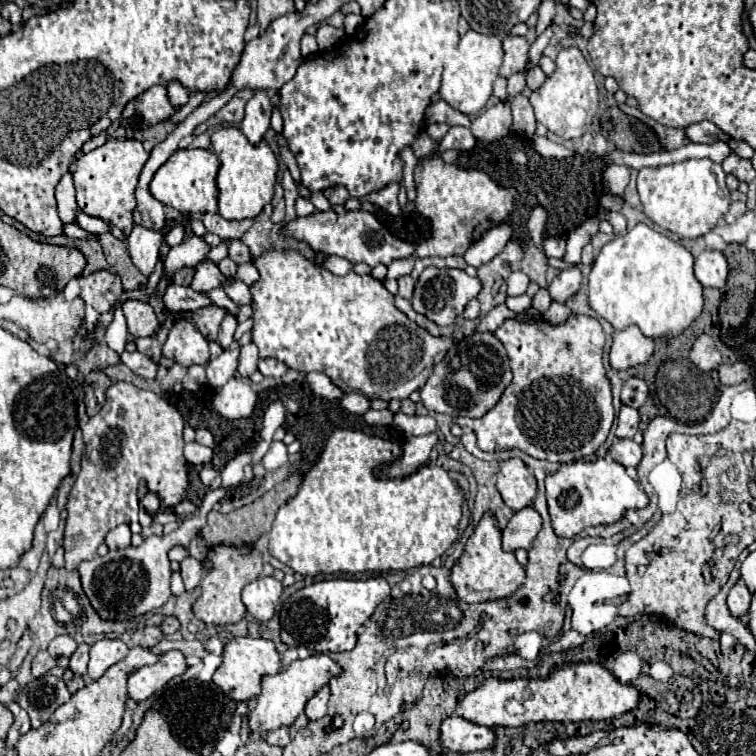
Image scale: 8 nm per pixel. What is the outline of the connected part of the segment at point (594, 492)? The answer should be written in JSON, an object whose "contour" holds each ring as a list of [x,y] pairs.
{"contour":[[[609,457],[594,462],[562,464],[558,472],[546,476],[546,492],[554,532],[562,538],[574,538],[590,526],[614,524],[626,510],[638,510],[650,502],[638,482],[628,476],[626,468]]]}

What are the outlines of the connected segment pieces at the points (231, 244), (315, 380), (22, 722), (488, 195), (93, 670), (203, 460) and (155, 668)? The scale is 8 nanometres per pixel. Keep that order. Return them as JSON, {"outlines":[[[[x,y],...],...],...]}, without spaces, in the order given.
{"outlines":[[[[240,240],[228,241],[229,258],[237,265],[241,265],[251,261],[251,254],[248,247]]],[[[310,372],[306,376],[306,380],[308,380],[310,388],[314,390],[314,394],[320,396],[320,398],[336,400],[336,398],[342,398],[344,396],[344,392],[336,384],[332,384],[332,380],[326,374],[322,374],[322,372]]],[[[12,702],[12,704],[8,704],[8,710],[14,714],[14,726],[16,726],[16,730],[18,730],[18,734],[22,736],[22,734],[26,734],[28,730],[30,730],[30,720],[28,720],[28,714],[16,704],[16,702]]],[[[430,158],[424,160],[416,166],[414,172],[416,178],[416,210],[430,218],[432,222],[432,236],[430,240],[424,240],[418,244],[416,248],[416,256],[424,258],[424,256],[450,256],[450,254],[464,254],[486,230],[490,230],[492,226],[498,226],[512,210],[514,210],[514,188],[502,188],[496,182],[492,182],[488,178],[488,174],[480,172],[480,170],[462,170],[454,164],[446,164],[442,158]]],[[[102,638],[92,644],[90,648],[90,662],[88,662],[88,676],[90,680],[98,680],[112,664],[124,660],[130,648],[122,640]]],[[[192,442],[192,444],[184,446],[184,456],[186,456],[189,464],[204,465],[211,462],[213,449],[208,448],[208,446],[202,446],[198,442]]],[[[170,650],[160,656],[160,660],[152,666],[144,666],[130,674],[128,678],[128,696],[134,702],[148,700],[156,690],[160,690],[168,680],[186,672],[184,654],[178,650]]]]}

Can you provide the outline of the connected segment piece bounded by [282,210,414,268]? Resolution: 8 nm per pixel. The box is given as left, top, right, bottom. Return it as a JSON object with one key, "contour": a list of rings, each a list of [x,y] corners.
{"contour":[[[316,210],[310,216],[300,216],[286,226],[282,226],[282,232],[286,232],[294,240],[304,240],[310,244],[314,252],[322,252],[324,256],[340,256],[350,260],[352,264],[366,262],[368,266],[378,266],[378,264],[392,264],[394,260],[410,258],[414,254],[414,246],[410,242],[404,242],[396,236],[392,236],[370,212],[358,210],[358,212],[346,212],[346,214],[336,214],[336,212],[320,212]]]}

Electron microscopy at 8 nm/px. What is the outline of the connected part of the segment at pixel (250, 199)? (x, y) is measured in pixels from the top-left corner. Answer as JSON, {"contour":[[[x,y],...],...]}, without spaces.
{"contour":[[[224,126],[212,134],[212,150],[220,158],[220,170],[216,174],[218,186],[218,212],[226,220],[256,218],[274,196],[278,162],[266,142],[252,146],[248,138],[234,126]]]}

